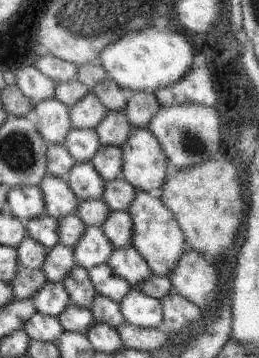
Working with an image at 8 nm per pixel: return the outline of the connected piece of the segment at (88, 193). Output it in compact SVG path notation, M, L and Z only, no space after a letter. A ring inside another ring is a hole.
M76 161L63 178L80 199L101 199L106 180L96 172L91 161Z

